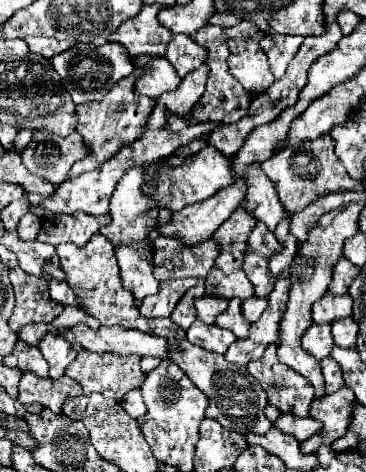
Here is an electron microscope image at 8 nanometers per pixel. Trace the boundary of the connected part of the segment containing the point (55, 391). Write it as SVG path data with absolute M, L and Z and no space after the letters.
M23 374L19 382L19 402L23 404L41 404L51 412L61 412L65 398L81 396L79 382L73 382L67 376L59 380L37 378L37 374Z

